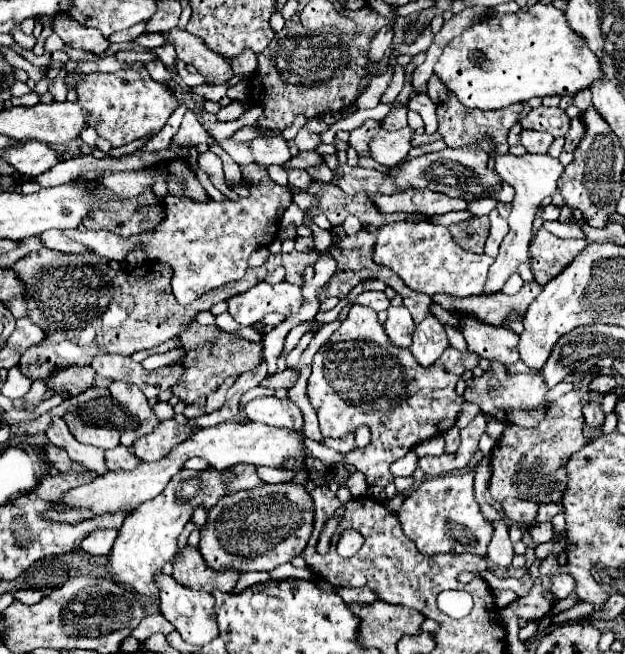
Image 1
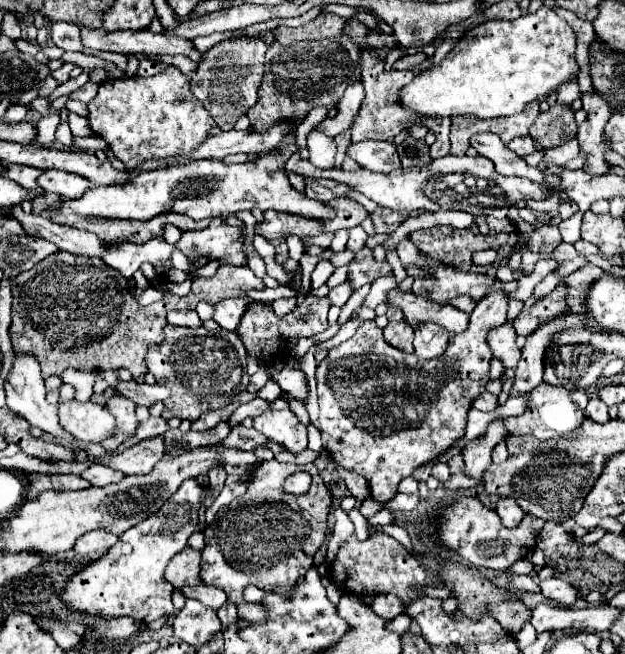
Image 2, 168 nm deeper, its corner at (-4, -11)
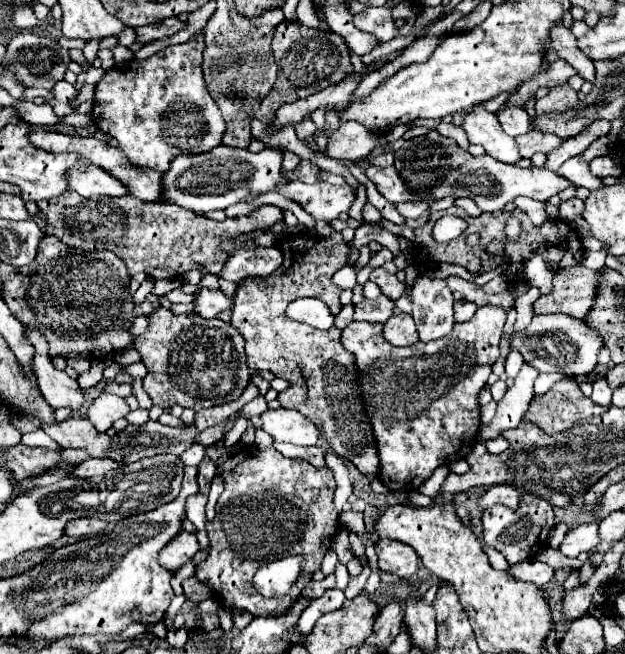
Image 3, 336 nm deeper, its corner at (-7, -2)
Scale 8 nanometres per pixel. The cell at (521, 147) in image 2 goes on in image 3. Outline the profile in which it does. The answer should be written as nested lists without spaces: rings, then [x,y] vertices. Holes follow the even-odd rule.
[[[504,108],[504,110],[500,110],[498,120],[500,120],[504,132],[510,134],[512,138],[522,136],[522,134],[526,134],[530,130],[528,114],[522,108]]]

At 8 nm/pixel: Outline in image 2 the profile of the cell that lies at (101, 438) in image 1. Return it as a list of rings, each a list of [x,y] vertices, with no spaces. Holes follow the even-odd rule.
[[[59,401],[59,425],[79,443],[101,443],[115,431],[113,415],[91,401]]]

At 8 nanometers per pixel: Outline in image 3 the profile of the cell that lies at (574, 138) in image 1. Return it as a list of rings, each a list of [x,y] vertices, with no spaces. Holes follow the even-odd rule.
[[[530,130],[528,134],[516,138],[516,142],[518,142],[520,154],[524,158],[532,158],[532,154],[536,152],[544,152],[544,154],[552,152],[562,144],[562,138],[556,138],[556,134],[542,134],[542,132]]]

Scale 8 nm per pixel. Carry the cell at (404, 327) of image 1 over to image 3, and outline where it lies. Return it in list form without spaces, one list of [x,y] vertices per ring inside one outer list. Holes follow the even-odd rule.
[[[396,314],[384,322],[384,338],[392,346],[412,346],[418,342],[418,332],[410,314]]]

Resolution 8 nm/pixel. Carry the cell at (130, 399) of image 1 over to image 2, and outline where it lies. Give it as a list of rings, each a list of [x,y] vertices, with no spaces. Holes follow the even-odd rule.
[[[111,397],[107,403],[109,413],[115,417],[117,425],[115,425],[115,437],[111,435],[107,441],[101,441],[101,447],[113,447],[115,443],[123,443],[123,439],[131,437],[137,429],[137,419],[135,419],[135,403],[127,397]],[[115,441],[115,443],[113,443]]]

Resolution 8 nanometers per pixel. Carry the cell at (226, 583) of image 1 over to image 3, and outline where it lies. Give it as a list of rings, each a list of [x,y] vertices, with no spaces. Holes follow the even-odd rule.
[[[182,530],[174,542],[170,542],[162,552],[160,552],[160,566],[164,566],[170,572],[176,572],[182,564],[190,560],[190,554],[196,554],[200,550],[200,544],[196,540],[196,534],[190,534]]]

